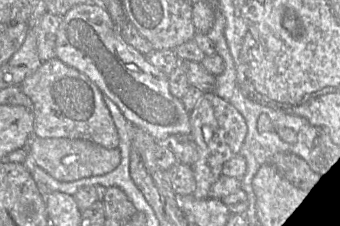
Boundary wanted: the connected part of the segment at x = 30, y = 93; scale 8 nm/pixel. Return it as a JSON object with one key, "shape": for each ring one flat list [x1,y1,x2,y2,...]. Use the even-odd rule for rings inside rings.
{"shape":[[57,57,42,62,19,86,33,103,34,136,82,139,109,149,119,146,118,131,101,90,86,75]]}

